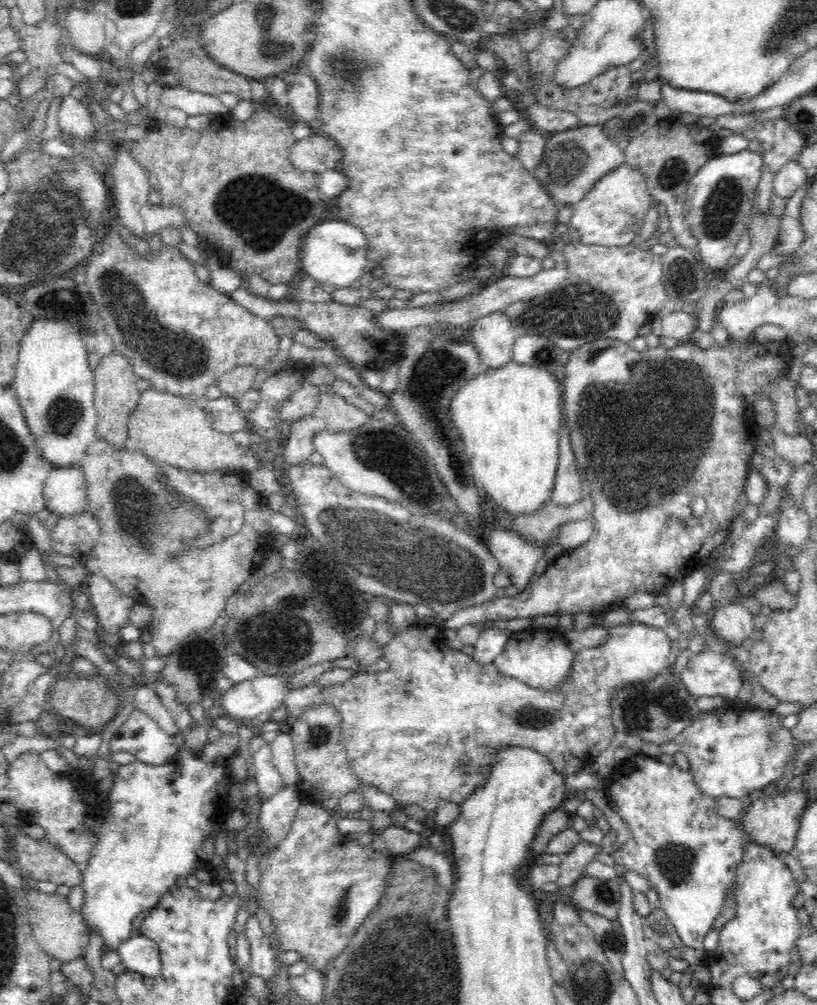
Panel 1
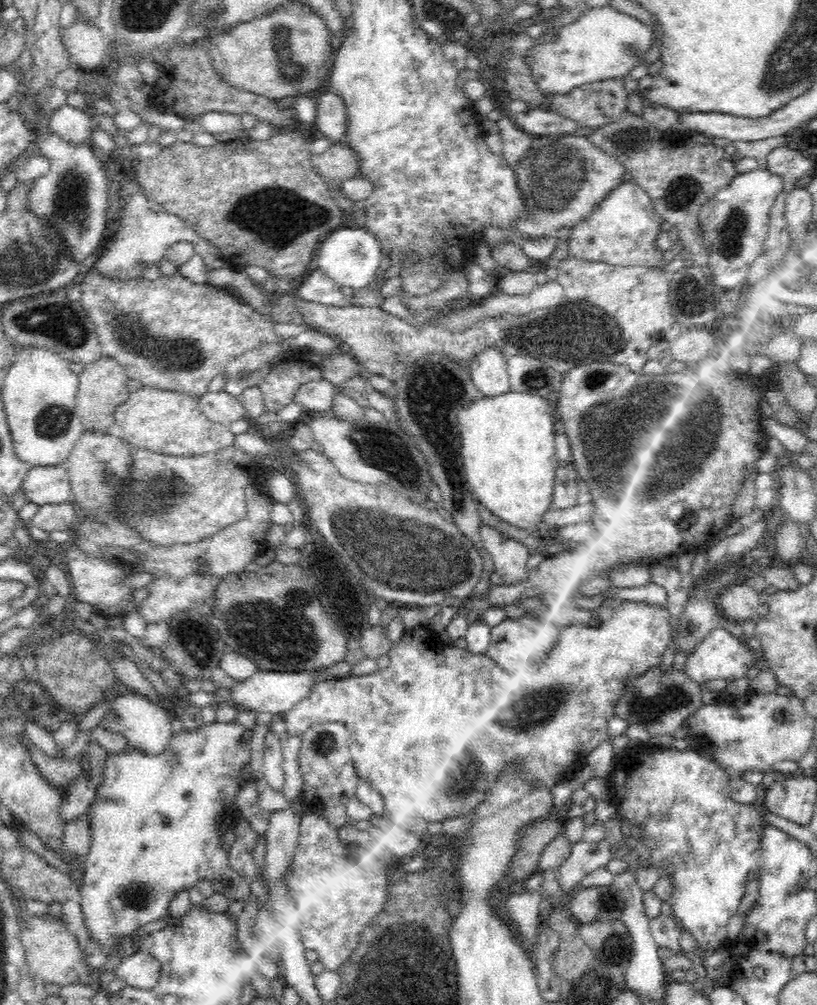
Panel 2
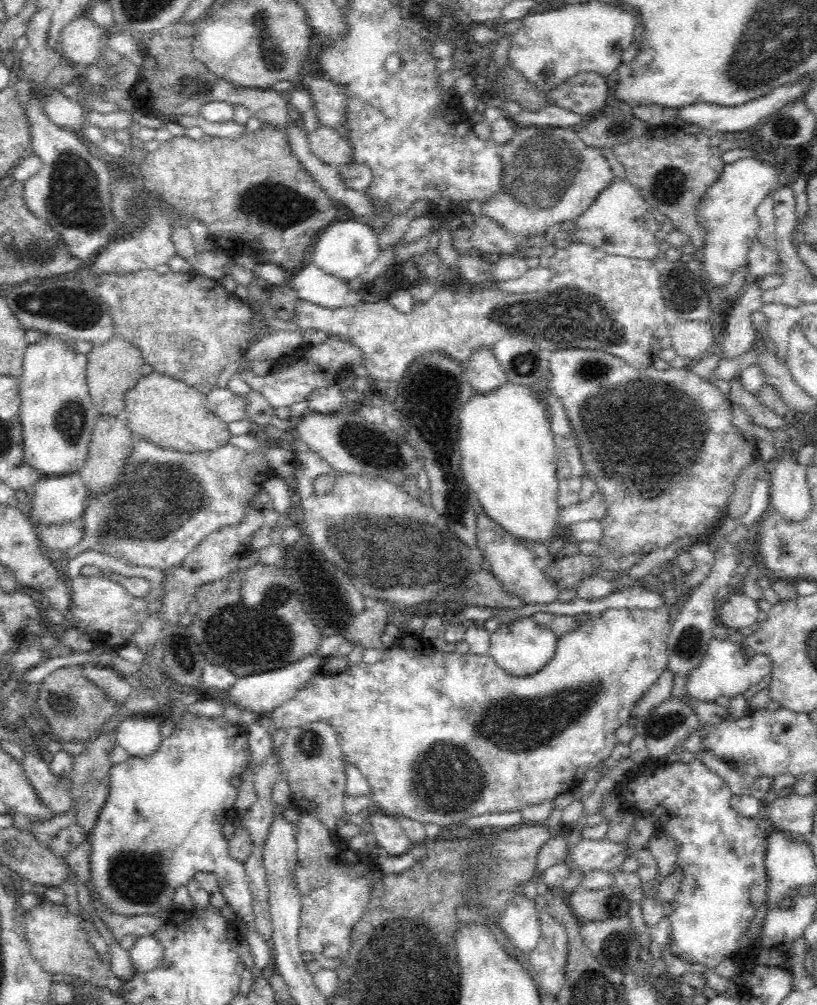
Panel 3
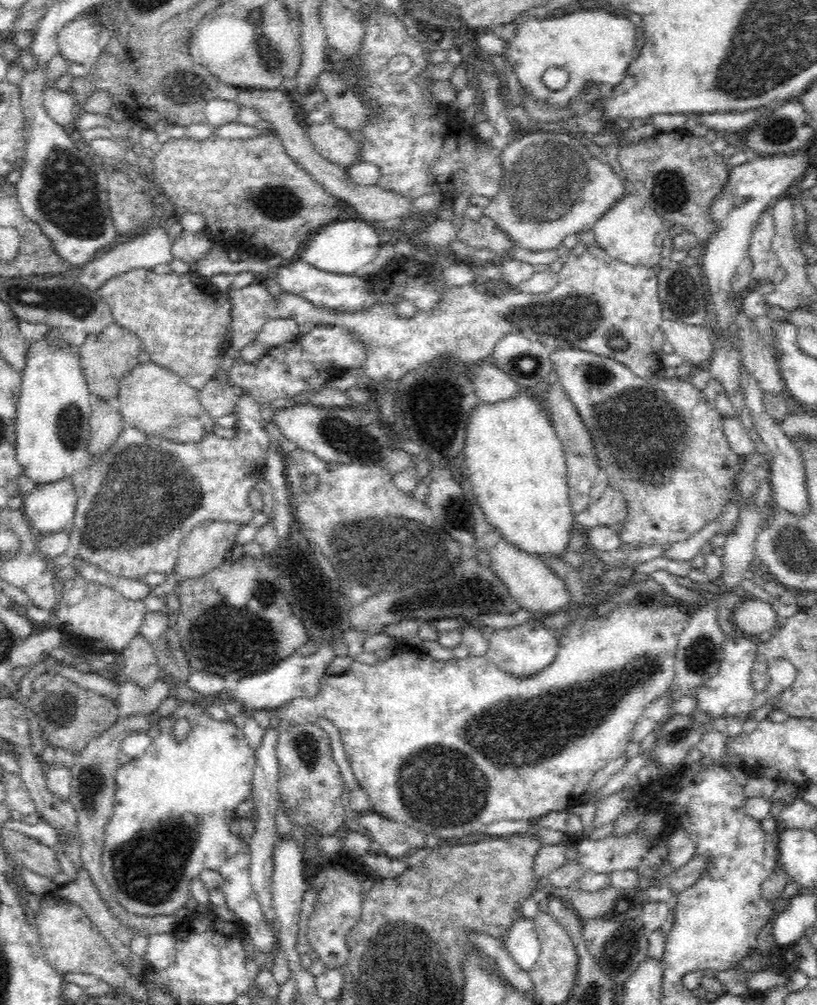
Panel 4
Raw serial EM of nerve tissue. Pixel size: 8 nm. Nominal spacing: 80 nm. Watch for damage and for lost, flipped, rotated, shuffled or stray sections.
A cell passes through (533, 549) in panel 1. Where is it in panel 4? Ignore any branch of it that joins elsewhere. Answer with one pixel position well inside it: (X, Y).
(527, 576)

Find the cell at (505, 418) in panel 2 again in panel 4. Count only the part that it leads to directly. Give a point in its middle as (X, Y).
(512, 456)

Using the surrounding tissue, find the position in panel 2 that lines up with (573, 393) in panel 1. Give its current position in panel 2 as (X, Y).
(573, 414)

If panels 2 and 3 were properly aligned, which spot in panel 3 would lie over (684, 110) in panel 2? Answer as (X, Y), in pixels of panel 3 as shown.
(666, 98)

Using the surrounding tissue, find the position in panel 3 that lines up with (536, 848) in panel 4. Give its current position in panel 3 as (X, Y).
(536, 839)

